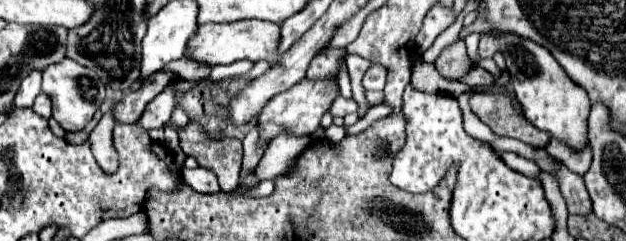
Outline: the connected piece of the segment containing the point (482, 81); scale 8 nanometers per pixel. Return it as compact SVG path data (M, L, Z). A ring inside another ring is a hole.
M474 67L474 69L470 71L470 75L464 77L462 81L468 83L468 85L472 85L472 87L474 87L474 85L494 85L494 83L496 83L494 75L488 73L488 71L482 69L482 67Z

